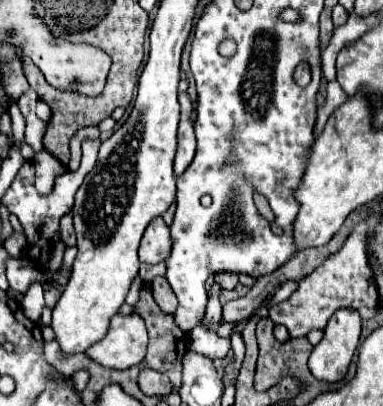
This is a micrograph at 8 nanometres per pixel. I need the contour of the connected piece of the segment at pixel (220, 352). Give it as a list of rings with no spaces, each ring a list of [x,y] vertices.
[[[194,327],[190,333],[190,351],[206,353],[210,359],[222,359],[230,353],[230,337],[220,337],[216,331]]]

